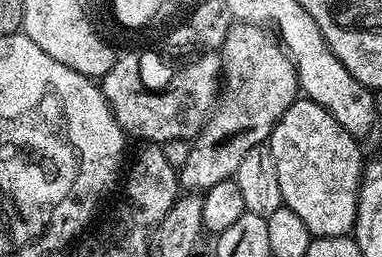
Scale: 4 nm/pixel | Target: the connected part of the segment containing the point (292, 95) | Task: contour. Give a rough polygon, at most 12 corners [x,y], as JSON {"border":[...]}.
{"border":[[235,22],[179,188],[232,179],[299,98],[281,43]]}

